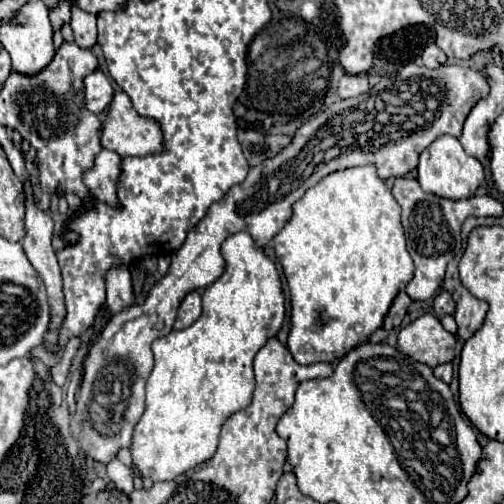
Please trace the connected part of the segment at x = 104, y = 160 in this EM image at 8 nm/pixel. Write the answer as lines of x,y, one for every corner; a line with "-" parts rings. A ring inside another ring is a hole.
101,150
95,158
95,164
83,182
91,190
91,194
107,204
115,204
115,180
119,178
119,160
121,156
113,150

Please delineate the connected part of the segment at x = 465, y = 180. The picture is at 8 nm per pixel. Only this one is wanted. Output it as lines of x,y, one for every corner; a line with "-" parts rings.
441,136
431,146
427,146
419,156
417,172
419,172
417,180
425,192
431,192
431,194
437,194
443,198
451,198
451,200
473,196
473,192
485,180
485,172
483,172
481,162
477,158
469,156
463,150
459,138
455,138
455,136

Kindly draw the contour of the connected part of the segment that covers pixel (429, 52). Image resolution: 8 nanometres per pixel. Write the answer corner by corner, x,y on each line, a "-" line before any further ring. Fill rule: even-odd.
429,44
425,50
423,50
423,64
427,66
427,68
439,68
441,64
445,64
445,60
447,60
447,56
435,46
435,44

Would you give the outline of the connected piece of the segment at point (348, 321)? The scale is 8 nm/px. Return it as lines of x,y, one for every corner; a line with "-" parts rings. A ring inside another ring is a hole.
375,166
345,168
325,176
293,204
293,214
273,238
275,256
283,266
291,292
289,352
297,364
341,360
371,332
381,328
393,298
405,290
413,276
413,260
405,248
401,208
391,190
377,176

